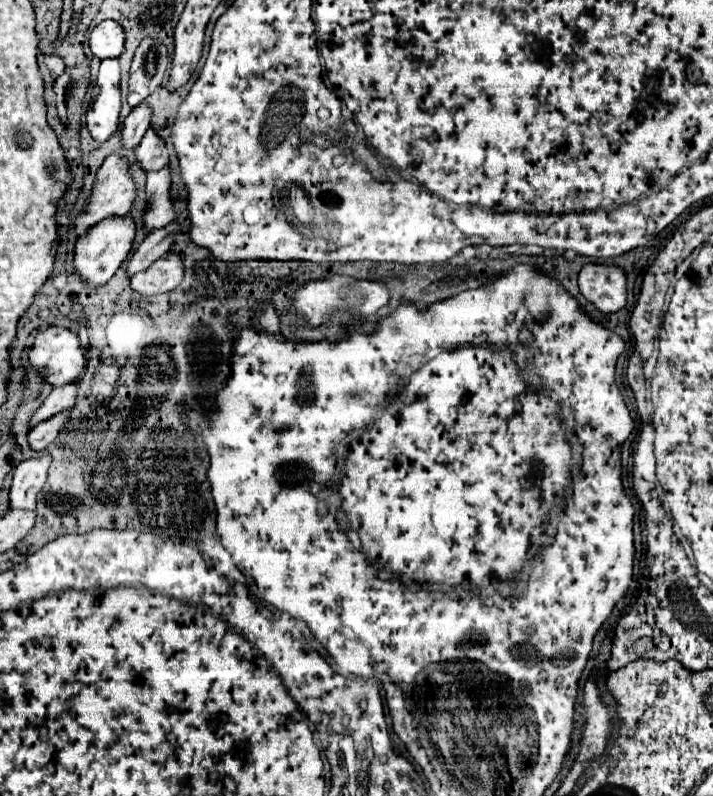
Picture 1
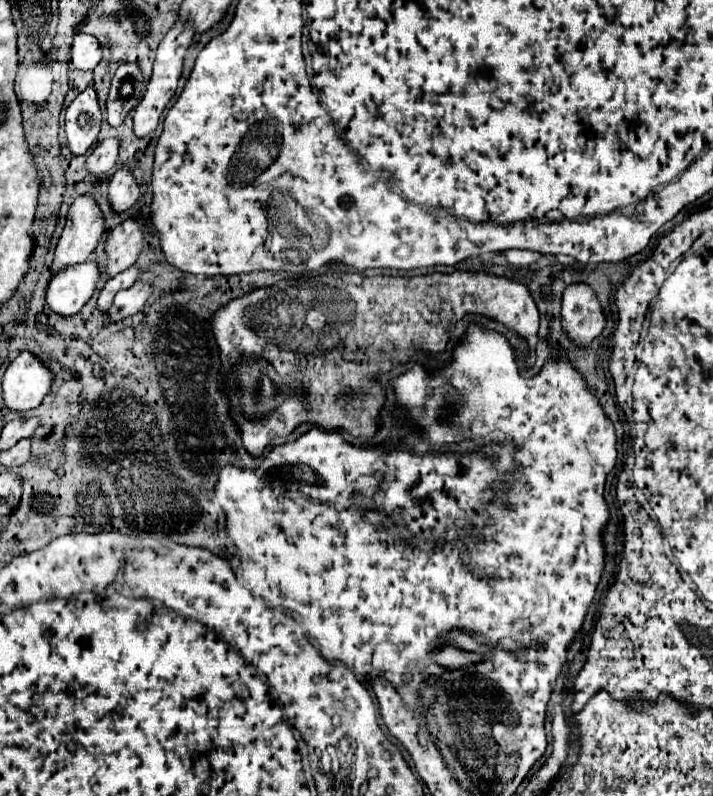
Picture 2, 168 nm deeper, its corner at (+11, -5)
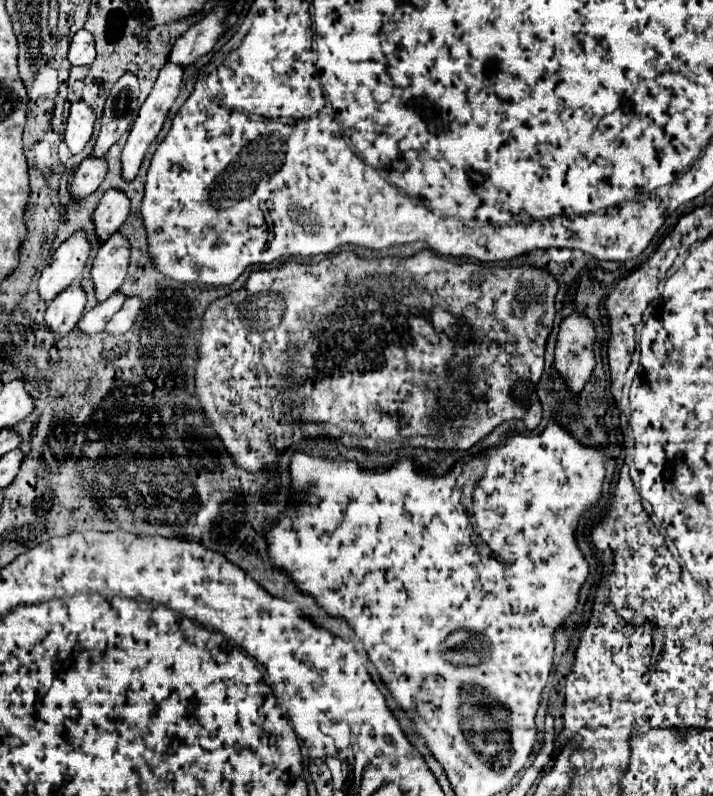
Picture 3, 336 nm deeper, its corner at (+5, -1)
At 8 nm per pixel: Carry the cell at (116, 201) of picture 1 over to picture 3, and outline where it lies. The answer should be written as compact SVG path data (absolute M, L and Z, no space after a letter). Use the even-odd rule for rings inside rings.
M80 229L54 251L38 281L38 293L42 301L52 301L60 291L64 291L64 287L70 287L70 283L80 279L90 249L88 235Z

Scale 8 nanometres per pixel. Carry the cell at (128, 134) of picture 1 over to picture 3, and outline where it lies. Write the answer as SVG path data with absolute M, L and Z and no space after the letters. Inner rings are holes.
M104 157L82 159L82 163L72 179L72 187L70 187L72 199L82 199L82 197L88 197L90 193L94 193L98 189L98 185L102 183L106 171L108 171L108 163Z

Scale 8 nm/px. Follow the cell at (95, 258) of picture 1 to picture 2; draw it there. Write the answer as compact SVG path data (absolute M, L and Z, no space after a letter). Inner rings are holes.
M94 261L72 265L52 277L46 291L46 303L60 317L76 315L92 297L96 283L98 267Z

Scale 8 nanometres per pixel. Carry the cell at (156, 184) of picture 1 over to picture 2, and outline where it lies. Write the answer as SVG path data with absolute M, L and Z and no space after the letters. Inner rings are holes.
M126 219L124 223L120 223L110 231L104 245L108 279L136 263L136 257L142 251L142 243L144 235L136 219Z

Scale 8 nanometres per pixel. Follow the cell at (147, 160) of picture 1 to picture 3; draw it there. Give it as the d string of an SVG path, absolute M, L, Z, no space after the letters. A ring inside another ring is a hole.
M108 189L94 211L94 225L100 241L106 241L130 215L130 199L120 189Z

